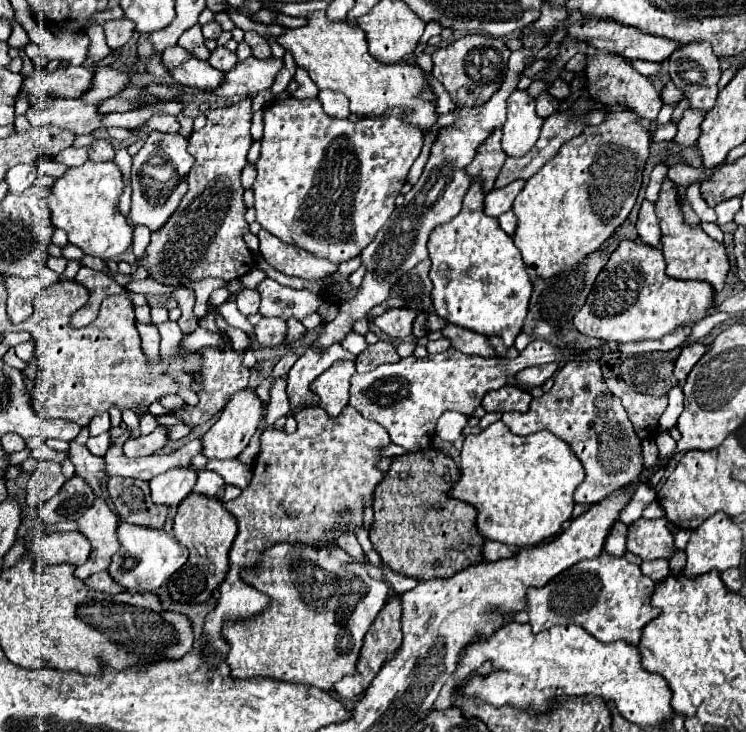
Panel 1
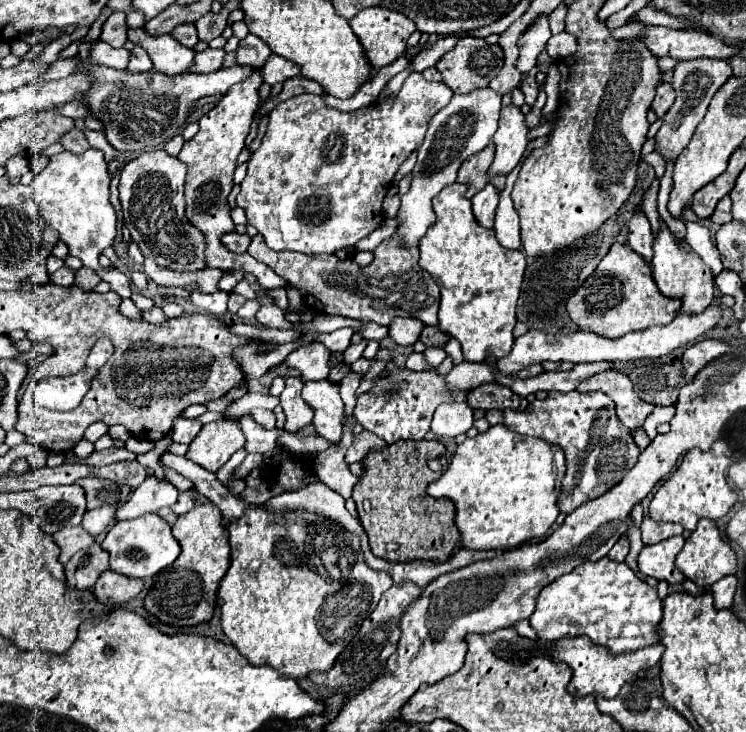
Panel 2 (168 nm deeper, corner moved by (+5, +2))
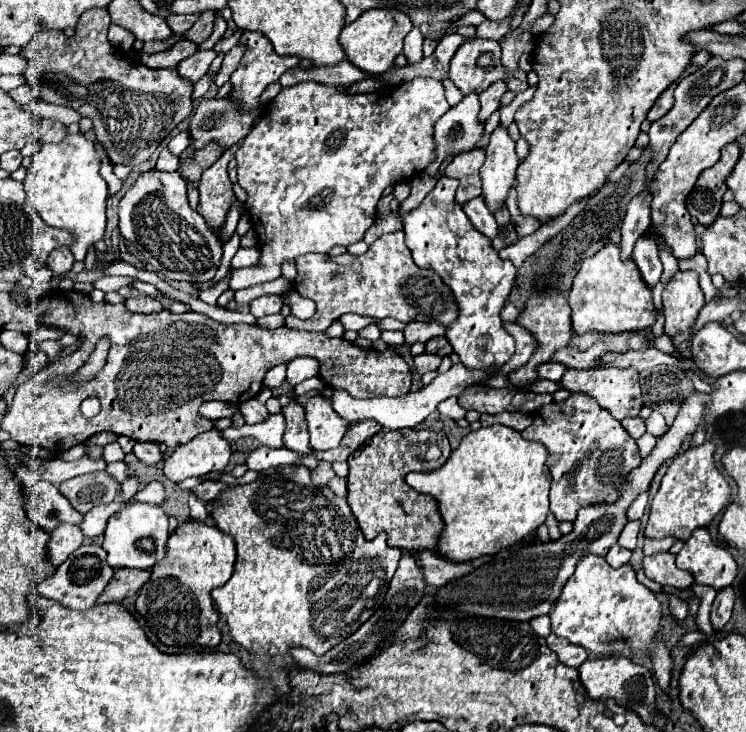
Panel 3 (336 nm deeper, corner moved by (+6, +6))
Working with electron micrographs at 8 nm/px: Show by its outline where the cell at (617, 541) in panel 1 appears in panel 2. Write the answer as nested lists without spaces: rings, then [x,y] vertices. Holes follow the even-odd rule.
[[[621,536],[621,538],[619,538],[619,542],[611,548],[609,558],[611,558],[611,560],[615,560],[615,562],[623,562],[627,554],[629,554],[629,540],[627,540],[627,536]]]

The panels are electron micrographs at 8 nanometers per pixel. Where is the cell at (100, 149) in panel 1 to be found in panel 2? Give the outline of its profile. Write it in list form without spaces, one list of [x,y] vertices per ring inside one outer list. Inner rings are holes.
[[[73,128],[71,132],[67,132],[67,136],[63,136],[63,138],[59,140],[59,144],[61,144],[65,150],[73,152],[73,154],[83,154],[87,148],[91,148],[89,142],[87,142],[87,138],[85,138],[85,134],[83,134],[79,128]]]

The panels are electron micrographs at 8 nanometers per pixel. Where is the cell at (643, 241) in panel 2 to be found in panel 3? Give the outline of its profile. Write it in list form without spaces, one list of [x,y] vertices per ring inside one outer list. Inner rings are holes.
[[[642,234],[638,238],[638,242],[634,246],[634,252],[632,252],[632,258],[634,258],[644,282],[648,282],[648,286],[654,288],[654,284],[662,276],[662,262],[658,258],[656,242],[648,234]]]

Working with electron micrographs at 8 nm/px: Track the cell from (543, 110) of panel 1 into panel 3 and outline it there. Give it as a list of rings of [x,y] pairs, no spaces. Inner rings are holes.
[[[472,38],[468,42],[464,42],[456,54],[452,56],[450,62],[450,80],[460,88],[462,94],[468,94],[472,90],[482,92],[486,90],[492,82],[496,80],[506,80],[513,77],[513,91],[515,94],[524,92],[528,88],[528,80],[526,80],[526,72],[518,70],[514,75],[506,73],[502,62],[500,62],[500,44],[496,40],[484,40],[484,38]]]

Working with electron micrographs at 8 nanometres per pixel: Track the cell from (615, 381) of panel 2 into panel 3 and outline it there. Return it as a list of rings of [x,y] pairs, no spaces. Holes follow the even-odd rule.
[[[608,368],[608,370],[566,370],[562,376],[562,386],[570,392],[588,392],[598,400],[602,408],[608,408],[612,416],[618,420],[622,418],[636,418],[644,406],[642,402],[642,392],[638,384],[638,372],[636,370],[618,370],[618,368]]]

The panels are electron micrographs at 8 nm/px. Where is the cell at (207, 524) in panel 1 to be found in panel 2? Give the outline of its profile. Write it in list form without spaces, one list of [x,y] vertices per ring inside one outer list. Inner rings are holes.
[[[213,504],[195,506],[191,512],[177,518],[173,524],[173,536],[181,544],[181,556],[171,564],[171,568],[167,568],[167,572],[161,574],[159,582],[149,588],[143,608],[163,624],[179,628],[205,624],[213,618],[217,602],[215,594],[221,578],[229,570],[231,560],[231,548],[221,512]]]

